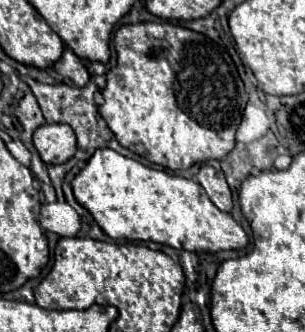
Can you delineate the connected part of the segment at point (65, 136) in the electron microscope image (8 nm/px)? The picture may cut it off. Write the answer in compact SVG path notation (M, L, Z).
M44 124L34 132L34 146L46 164L62 164L76 152L76 136L68 124Z

